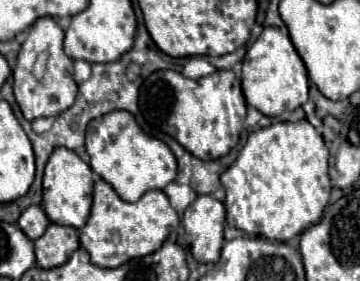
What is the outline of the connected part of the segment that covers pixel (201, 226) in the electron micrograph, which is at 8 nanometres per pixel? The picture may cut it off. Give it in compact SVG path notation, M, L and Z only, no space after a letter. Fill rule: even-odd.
M198 196L181 218L185 234L180 237L181 246L194 256L196 262L208 264L220 260L220 250L224 244L226 212L224 204L214 196Z

